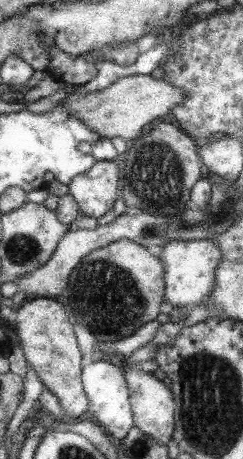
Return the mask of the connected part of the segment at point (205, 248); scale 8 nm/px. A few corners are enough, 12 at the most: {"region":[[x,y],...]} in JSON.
{"region":[[173,241],[157,254],[165,302],[189,309],[213,292],[221,251]]}

